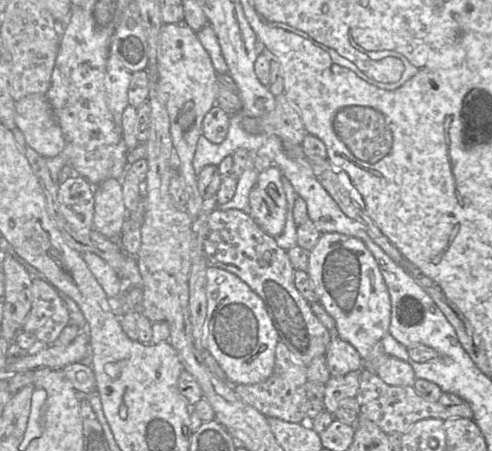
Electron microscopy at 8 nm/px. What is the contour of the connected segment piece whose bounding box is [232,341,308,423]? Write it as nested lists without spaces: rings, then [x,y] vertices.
[[[279,341],[275,348],[273,373],[267,380],[255,384],[232,385],[235,393],[243,402],[256,408],[266,417],[275,417],[287,422],[300,423],[307,417],[307,381],[307,366],[294,363],[289,349],[283,342]]]

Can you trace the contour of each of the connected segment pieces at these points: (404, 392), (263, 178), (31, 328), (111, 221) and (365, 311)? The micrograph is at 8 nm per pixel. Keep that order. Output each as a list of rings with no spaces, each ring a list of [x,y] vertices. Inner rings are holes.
[[[361,371],[361,381],[355,396],[360,407],[359,419],[374,422],[387,435],[393,433],[404,434],[417,421],[426,418],[473,419],[473,411],[468,402],[453,393],[443,393],[438,400],[428,401],[415,391],[413,386],[390,386],[376,373]]]
[[[276,166],[261,171],[249,194],[250,215],[267,234],[277,237],[285,228],[288,202],[283,174]]]
[[[33,277],[31,295],[31,310],[19,331],[32,333],[38,341],[51,344],[69,324],[62,294],[45,279]]]
[[[108,178],[94,188],[94,230],[106,238],[116,239],[127,215],[119,180]]]
[[[336,232],[324,233],[310,251],[307,274],[313,282],[318,302],[335,320],[334,336],[354,346],[363,360],[367,358],[373,346],[388,333],[391,321],[389,292],[370,250],[358,238]]]

